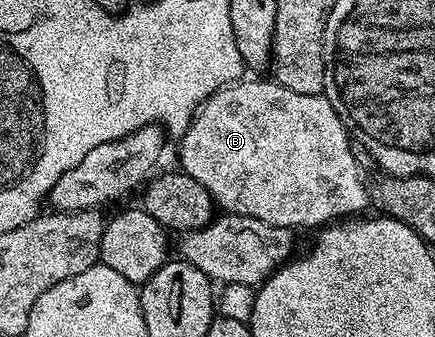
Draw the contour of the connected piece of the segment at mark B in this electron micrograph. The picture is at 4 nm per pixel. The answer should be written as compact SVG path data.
M273 80L246 81L222 87L199 106L186 135L180 139L180 170L207 189L215 207L227 214L264 220L269 226L289 230L298 226L321 228L347 216L361 215L365 211L362 209L368 206L368 186L362 183L362 174L354 159L355 147L346 126L340 116L336 116L336 108L332 108L325 93L292 92L292 88L284 88Z

